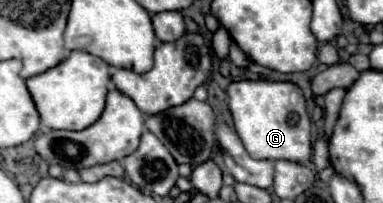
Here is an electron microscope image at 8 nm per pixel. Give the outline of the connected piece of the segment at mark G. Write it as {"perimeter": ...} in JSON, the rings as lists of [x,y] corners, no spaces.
{"perimeter":[[[240,80],[232,82],[226,90],[228,108],[232,112],[234,128],[252,158],[258,160],[296,160],[298,164],[310,162],[310,118],[306,112],[302,90],[290,82],[268,80]]]}

